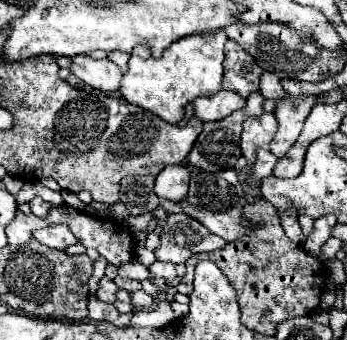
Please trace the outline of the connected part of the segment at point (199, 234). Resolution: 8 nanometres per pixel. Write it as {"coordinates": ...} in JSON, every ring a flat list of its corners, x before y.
{"coordinates":[[169,214,165,218,159,240,161,244,155,250,155,258,173,264,185,262,199,252,211,252,225,242,223,238,211,234,205,226,185,214]]}

